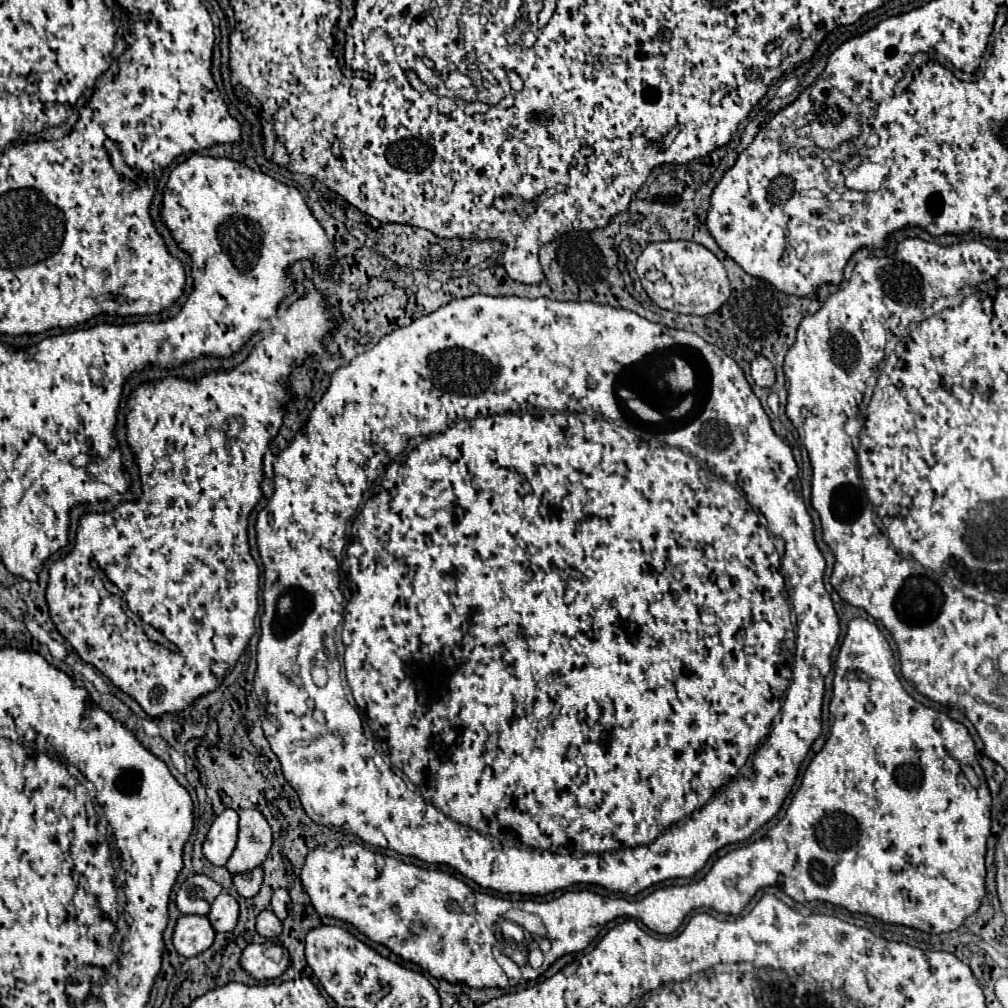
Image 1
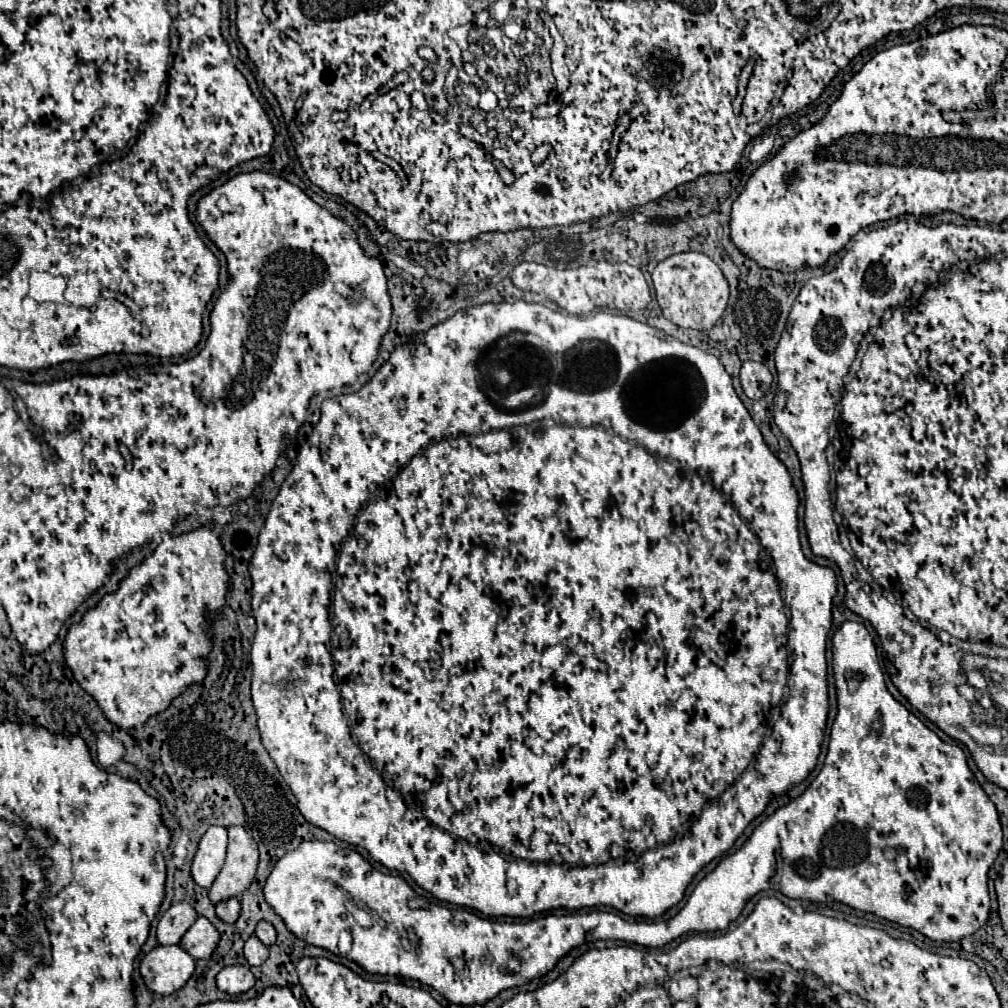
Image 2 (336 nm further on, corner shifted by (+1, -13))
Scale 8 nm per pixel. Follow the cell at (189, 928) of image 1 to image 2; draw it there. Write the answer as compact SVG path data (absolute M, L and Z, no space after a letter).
M181 944L155 946L141 960L139 972L149 990L167 996L187 984L195 972L195 960Z

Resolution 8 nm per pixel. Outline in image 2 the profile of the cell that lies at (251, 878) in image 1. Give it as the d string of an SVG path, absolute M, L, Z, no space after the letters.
M229 898L229 900L223 900L217 904L217 916L223 920L223 922L237 922L241 914L241 902L237 898Z

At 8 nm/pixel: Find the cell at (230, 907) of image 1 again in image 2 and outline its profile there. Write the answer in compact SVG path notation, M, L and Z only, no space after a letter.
M197 918L197 922L187 930L187 934L181 940L181 946L195 958L209 958L213 954L213 950L217 948L221 936L217 932L217 928L205 918Z

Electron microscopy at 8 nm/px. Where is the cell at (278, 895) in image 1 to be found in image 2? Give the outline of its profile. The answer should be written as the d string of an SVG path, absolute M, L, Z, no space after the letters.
M261 920L261 922L257 924L255 936L257 936L265 946L271 946L271 944L275 942L275 938L277 938L277 932L275 932L275 928L273 928L273 924L271 924L271 922Z

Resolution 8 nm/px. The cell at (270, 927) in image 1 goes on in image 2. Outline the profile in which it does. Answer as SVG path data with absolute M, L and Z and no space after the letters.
M251 936L245 942L245 958L251 966L261 966L269 958L269 948L257 940L257 936Z

